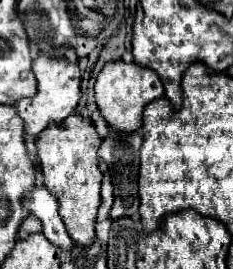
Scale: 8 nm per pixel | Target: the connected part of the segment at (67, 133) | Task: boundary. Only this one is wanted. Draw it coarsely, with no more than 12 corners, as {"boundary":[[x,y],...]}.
{"boundary":[[70,114],[36,138],[44,184],[74,244],[94,242],[100,206],[90,118]]}

